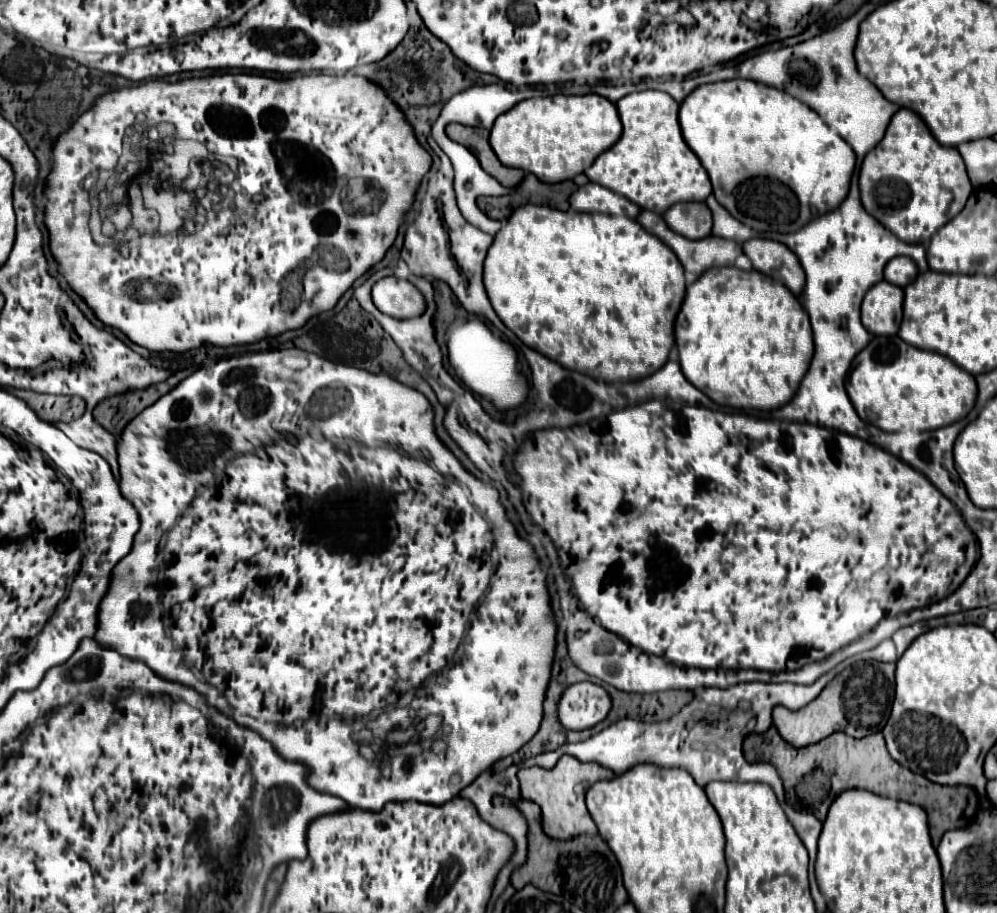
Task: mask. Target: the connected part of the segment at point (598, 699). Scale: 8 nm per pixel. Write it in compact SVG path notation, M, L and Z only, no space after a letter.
M593 682L571 684L557 702L557 718L567 730L585 730L601 722L611 708L609 694Z

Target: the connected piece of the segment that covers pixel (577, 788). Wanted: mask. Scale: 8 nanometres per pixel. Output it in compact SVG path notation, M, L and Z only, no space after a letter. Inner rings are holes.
M561 756L551 768L521 768L517 772L521 796L533 800L541 808L541 824L551 838L575 838L579 834L595 834L597 826L585 808L585 792L597 780L609 780L615 774L597 762L581 762L575 756Z

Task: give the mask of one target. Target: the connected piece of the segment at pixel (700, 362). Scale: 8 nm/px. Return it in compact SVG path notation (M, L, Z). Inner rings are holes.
M735 266L707 270L707 274L687 286L675 320L675 344L679 348L681 370L695 388L703 390L717 404L751 410L775 410L787 404L807 372L807 352L809 360L813 356L809 316L795 294L757 270L747 272Z

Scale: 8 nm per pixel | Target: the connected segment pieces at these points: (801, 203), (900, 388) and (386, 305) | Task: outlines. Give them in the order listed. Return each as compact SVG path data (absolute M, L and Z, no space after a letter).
M741 78L701 84L681 102L679 122L685 142L711 178L717 202L757 232L795 232L813 218L835 210L849 192L855 152L815 110L785 90Z
M875 336L855 356L847 394L861 420L885 432L937 430L969 414L977 398L975 378L949 358L909 346L899 336Z
M387 276L373 284L373 304L393 318L415 318L425 310L423 294L405 278Z

